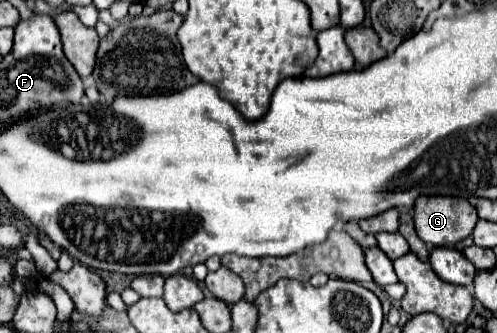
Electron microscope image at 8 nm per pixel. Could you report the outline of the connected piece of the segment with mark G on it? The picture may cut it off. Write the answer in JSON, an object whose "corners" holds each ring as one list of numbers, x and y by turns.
{"corners":[[420,195,414,205,414,223,418,237,430,247,450,247,472,235,472,229,478,221,474,207,462,197,442,197,442,195]]}

